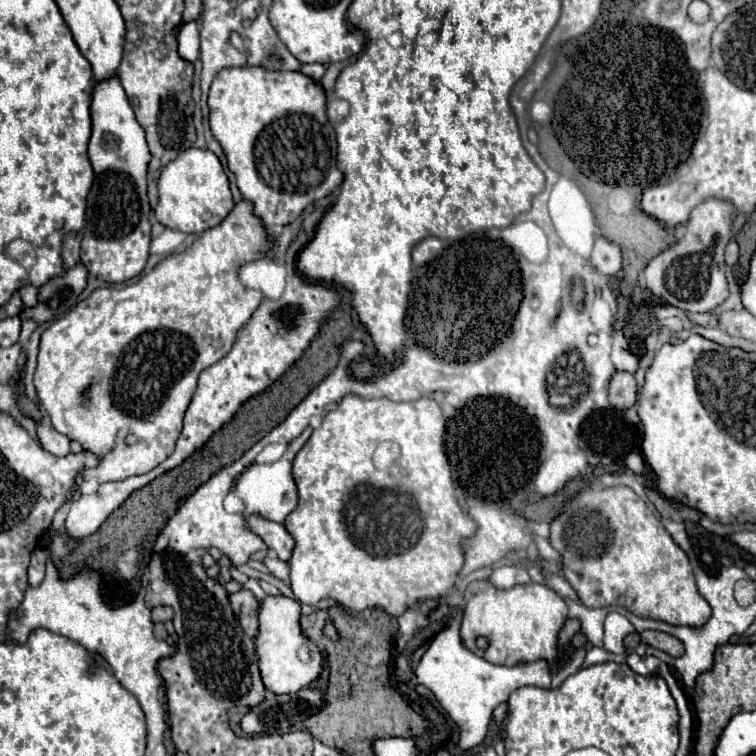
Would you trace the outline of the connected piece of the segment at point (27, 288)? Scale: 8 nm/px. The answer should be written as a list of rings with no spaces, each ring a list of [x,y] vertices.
[[[24,285],[24,287],[20,289],[20,297],[22,297],[22,309],[28,309],[28,307],[36,305],[38,287],[34,287],[34,285]]]

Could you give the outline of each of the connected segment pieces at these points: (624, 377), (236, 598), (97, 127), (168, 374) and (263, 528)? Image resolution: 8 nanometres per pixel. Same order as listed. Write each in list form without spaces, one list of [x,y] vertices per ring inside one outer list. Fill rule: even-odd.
[[[614,373],[610,379],[610,405],[620,411],[630,409],[636,403],[636,391],[638,387],[632,373]]]
[[[238,591],[230,595],[230,603],[234,609],[234,615],[238,617],[244,633],[248,637],[256,637],[258,633],[258,611],[260,611],[260,601],[254,597],[252,591]]]
[[[110,77],[110,79],[96,83],[90,111],[92,111],[92,137],[88,145],[88,155],[90,155],[90,163],[94,167],[96,179],[88,195],[86,225],[84,225],[84,237],[82,237],[82,263],[88,269],[88,273],[94,277],[104,277],[108,279],[108,283],[124,283],[140,275],[148,259],[150,205],[146,197],[146,171],[150,163],[150,153],[148,153],[148,145],[144,139],[144,129],[136,121],[134,111],[128,103],[128,97],[118,77]]]
[[[240,201],[232,211],[230,215],[214,229],[208,229],[206,233],[200,235],[200,239],[190,247],[186,249],[184,253],[178,253],[178,255],[172,255],[172,257],[166,257],[164,261],[160,261],[156,265],[156,269],[148,275],[144,275],[140,281],[136,281],[134,285],[126,285],[124,289],[122,287],[104,287],[104,289],[96,289],[86,301],[78,303],[72,311],[68,311],[62,319],[54,321],[42,335],[42,341],[40,341],[40,353],[38,353],[38,367],[34,371],[34,387],[36,387],[36,395],[38,395],[38,401],[40,405],[46,409],[48,417],[50,417],[50,423],[52,427],[66,435],[68,439],[72,441],[78,441],[82,443],[84,451],[90,451],[94,453],[96,457],[100,457],[100,463],[92,469],[84,469],[82,471],[82,479],[88,481],[88,479],[96,479],[98,483],[108,483],[108,481],[122,481],[122,479],[128,479],[132,475],[142,475],[142,473],[148,473],[152,471],[156,465],[160,465],[168,455],[172,455],[174,447],[176,447],[176,441],[180,437],[180,431],[182,431],[182,419],[184,419],[184,413],[190,405],[190,399],[196,391],[196,381],[198,381],[198,375],[200,371],[204,371],[206,367],[214,365],[216,361],[220,361],[220,357],[228,355],[232,345],[234,345],[234,339],[238,335],[238,331],[242,329],[242,325],[252,317],[252,313],[256,311],[256,307],[260,305],[260,299],[262,299],[262,293],[260,291],[250,291],[250,289],[244,289],[238,281],[238,267],[244,265],[244,263],[250,263],[250,261],[256,261],[260,259],[264,253],[262,249],[268,249],[272,247],[264,227],[262,227],[262,221],[252,213],[252,203],[250,201]],[[128,435],[134,435],[136,437],[136,443],[134,445],[128,445],[126,443],[126,437]]]
[[[250,515],[248,517],[248,525],[250,529],[260,535],[264,539],[264,543],[268,545],[268,549],[276,551],[280,561],[290,561],[292,557],[292,549],[294,549],[294,539],[292,535],[284,529],[284,525],[274,523],[274,521],[266,521],[258,515]]]

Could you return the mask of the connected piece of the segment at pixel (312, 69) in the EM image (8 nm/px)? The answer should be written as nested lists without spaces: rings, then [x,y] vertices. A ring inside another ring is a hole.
[[[312,63],[312,64],[303,64],[300,70],[305,75],[308,75],[312,79],[319,81],[323,77],[326,68],[324,65],[320,63]]]

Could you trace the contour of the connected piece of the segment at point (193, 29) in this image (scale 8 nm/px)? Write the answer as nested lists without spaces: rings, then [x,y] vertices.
[[[190,21],[178,33],[178,53],[188,63],[194,63],[198,59],[198,53],[200,53],[198,27],[200,27],[200,21]]]

